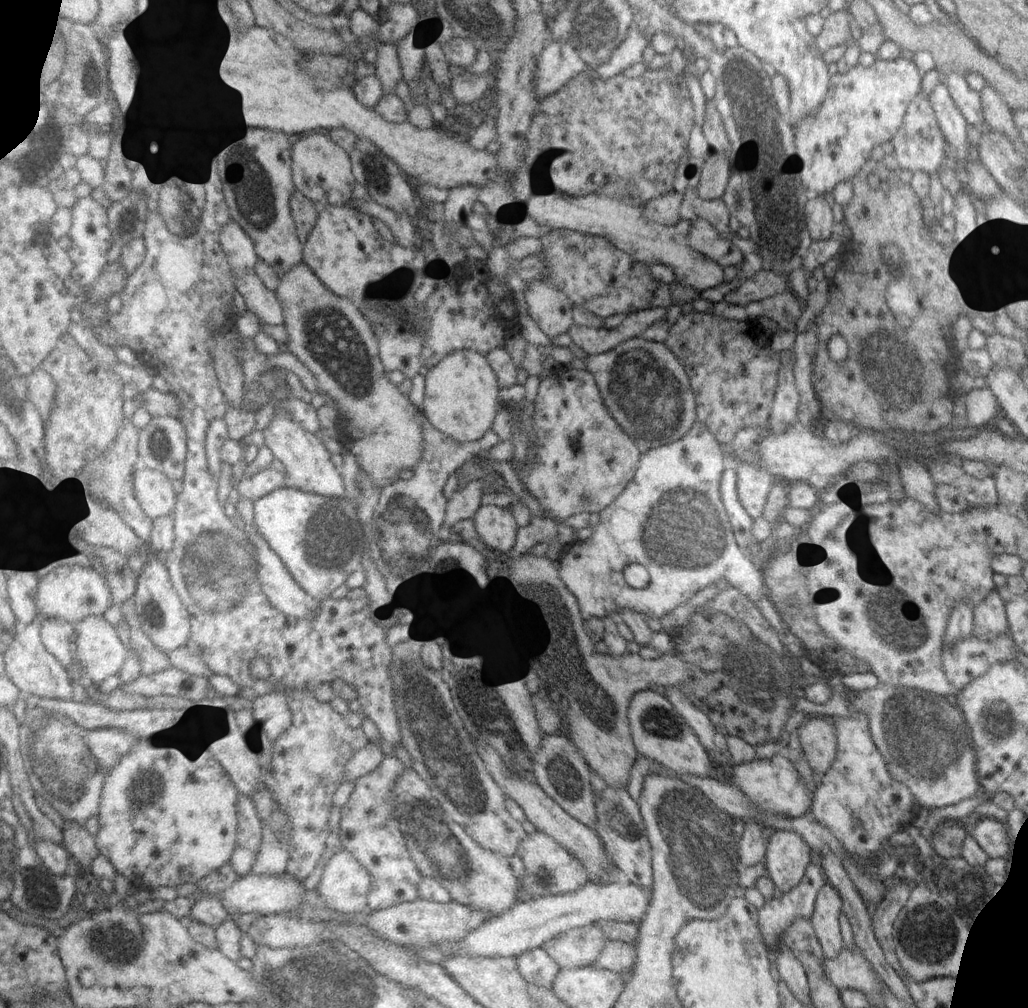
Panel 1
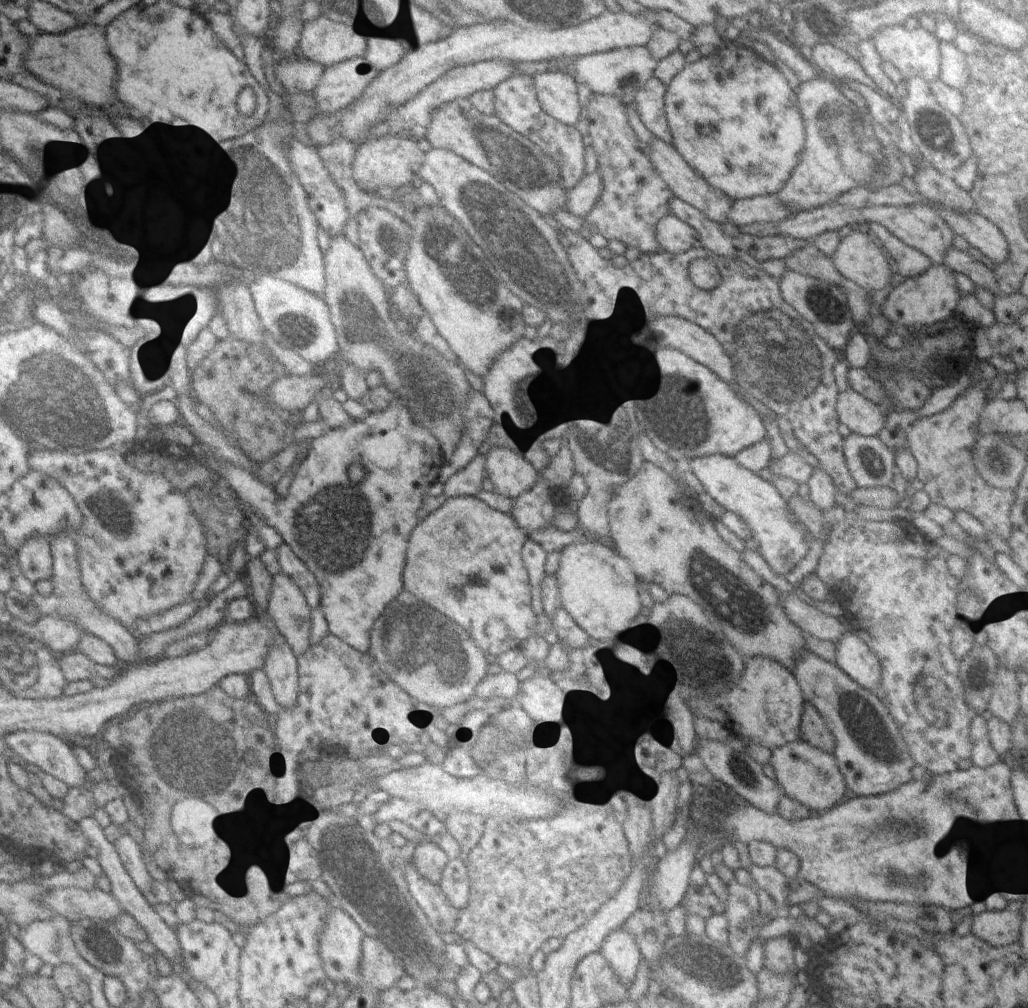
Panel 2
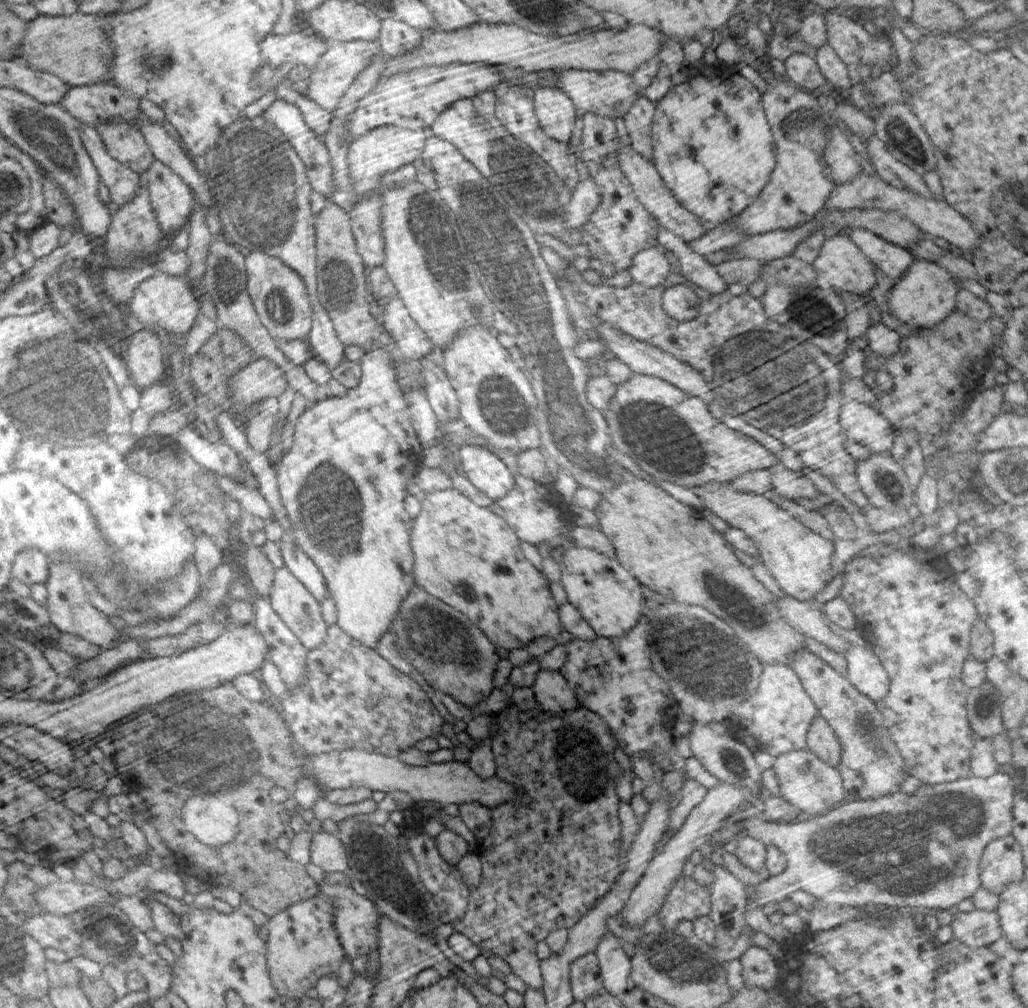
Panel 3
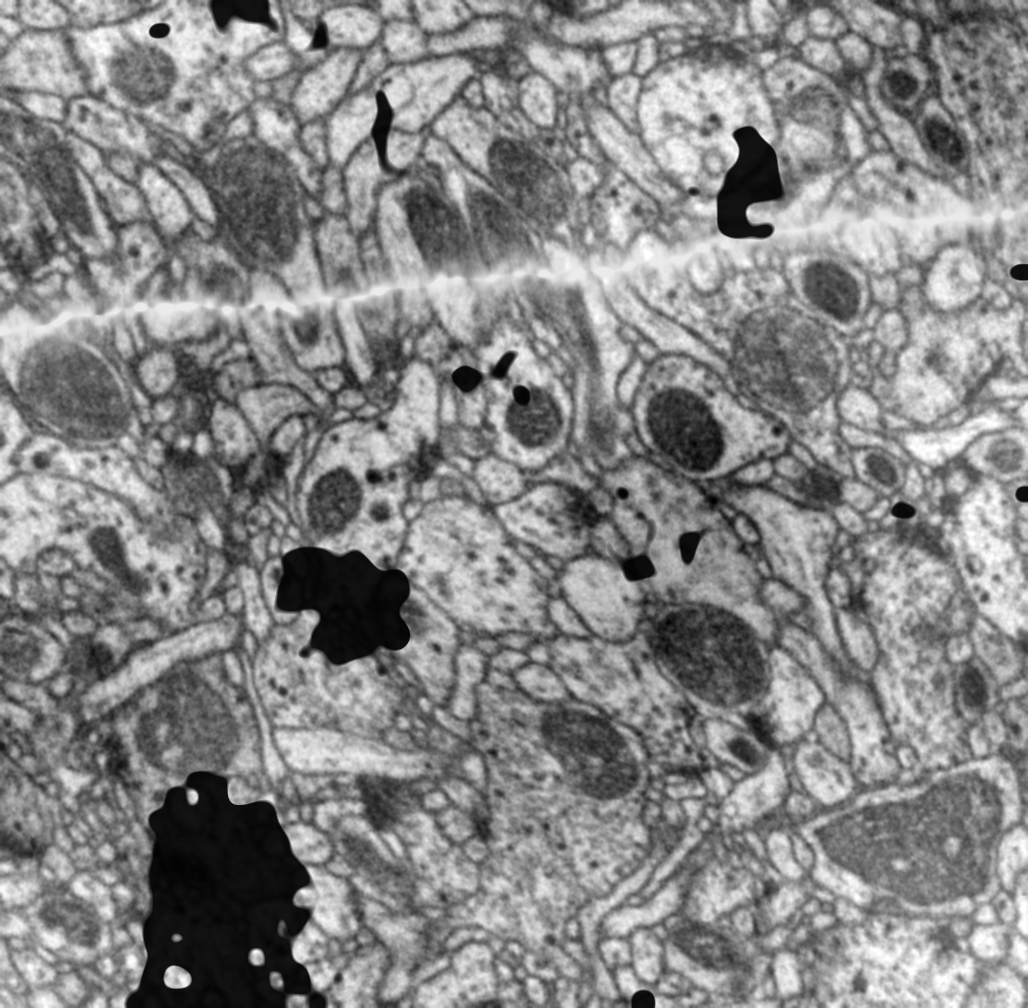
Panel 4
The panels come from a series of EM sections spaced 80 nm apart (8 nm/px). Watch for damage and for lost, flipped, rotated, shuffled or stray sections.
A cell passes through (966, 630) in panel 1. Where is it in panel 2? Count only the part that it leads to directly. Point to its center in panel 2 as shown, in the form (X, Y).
(69, 599)

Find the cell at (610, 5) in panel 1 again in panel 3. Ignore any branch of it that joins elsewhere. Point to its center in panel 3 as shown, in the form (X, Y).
(584, 976)

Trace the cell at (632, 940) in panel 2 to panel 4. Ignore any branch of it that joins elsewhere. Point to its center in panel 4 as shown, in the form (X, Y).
(648, 961)

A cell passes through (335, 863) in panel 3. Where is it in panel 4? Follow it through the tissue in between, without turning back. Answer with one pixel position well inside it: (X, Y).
(306, 842)

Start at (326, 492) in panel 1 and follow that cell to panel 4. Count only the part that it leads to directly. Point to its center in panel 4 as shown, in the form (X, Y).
(799, 542)

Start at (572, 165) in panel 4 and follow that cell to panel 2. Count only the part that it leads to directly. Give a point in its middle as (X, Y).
(580, 200)

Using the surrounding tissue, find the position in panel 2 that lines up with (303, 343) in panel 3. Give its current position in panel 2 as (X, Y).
(321, 365)

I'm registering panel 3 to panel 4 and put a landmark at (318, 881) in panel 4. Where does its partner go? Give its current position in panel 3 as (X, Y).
(333, 890)

